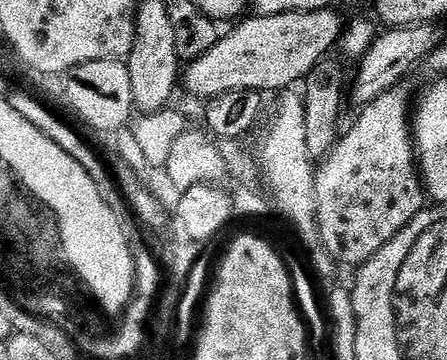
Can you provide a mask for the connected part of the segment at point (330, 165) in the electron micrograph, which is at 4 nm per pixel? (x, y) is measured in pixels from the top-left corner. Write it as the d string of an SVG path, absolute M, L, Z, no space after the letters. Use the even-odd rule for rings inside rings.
M404 88L387 90L359 111L356 123L339 135L333 148L315 167L313 180L314 204L316 205L317 230L320 244L325 252L341 267L365 266L376 253L414 216L426 206L426 191L418 173L418 163L414 157L414 146L410 141L410 102Z

